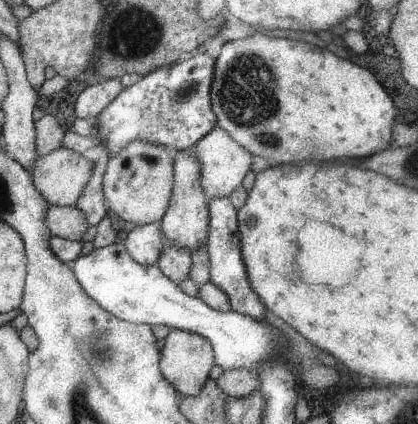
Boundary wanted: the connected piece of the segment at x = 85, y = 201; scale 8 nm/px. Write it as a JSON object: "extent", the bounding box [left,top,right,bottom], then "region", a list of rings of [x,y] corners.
{"extent":[75,146,109,226],"region":[[[99,146],[99,156],[97,156],[97,160],[91,166],[89,182],[83,186],[81,196],[75,202],[75,207],[85,214],[88,226],[95,226],[103,218],[107,210],[101,183],[109,155],[105,146]]]}

